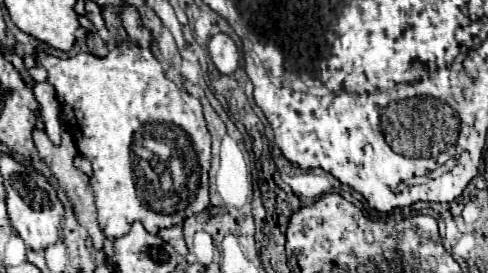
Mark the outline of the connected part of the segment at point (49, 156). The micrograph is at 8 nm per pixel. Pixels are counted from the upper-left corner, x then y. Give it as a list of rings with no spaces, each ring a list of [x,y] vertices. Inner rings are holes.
[[[36,130],[36,134],[34,134],[34,144],[36,144],[36,148],[38,148],[40,158],[42,158],[42,160],[46,162],[46,166],[52,170],[52,174],[56,176],[60,188],[66,192],[68,200],[72,202],[72,206],[74,206],[74,214],[76,214],[76,220],[80,222],[80,226],[86,228],[86,232],[88,232],[88,236],[90,236],[94,248],[96,248],[96,250],[102,250],[102,248],[104,248],[104,234],[102,234],[102,230],[100,230],[100,226],[98,226],[98,220],[96,220],[96,206],[94,206],[92,190],[90,190],[90,186],[88,186],[88,176],[86,176],[84,172],[76,170],[74,164],[72,164],[74,156],[78,154],[76,144],[72,142],[72,136],[70,136],[66,130],[62,130],[62,138],[64,138],[62,146],[52,146],[50,138],[48,138],[46,134],[40,134],[40,130]]]

